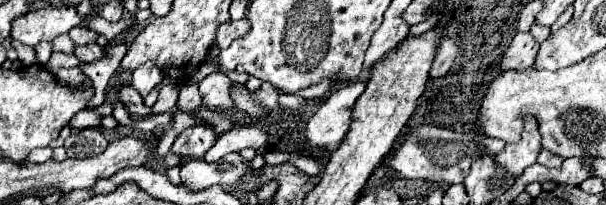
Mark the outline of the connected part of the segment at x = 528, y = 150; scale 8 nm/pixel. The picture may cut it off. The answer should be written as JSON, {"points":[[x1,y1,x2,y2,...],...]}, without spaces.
{"points":[[527,118,521,140,517,144,507,144,505,150,497,154,497,164,509,176,519,176,527,166,537,162,539,152,541,152,541,136,537,130,537,122]]}

